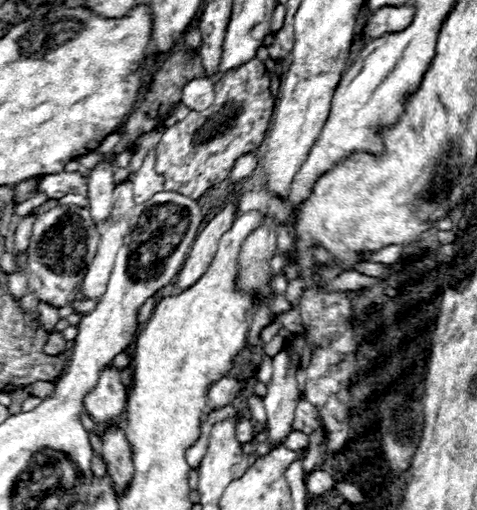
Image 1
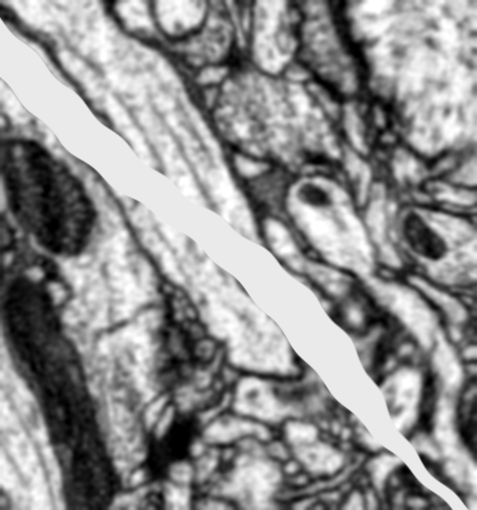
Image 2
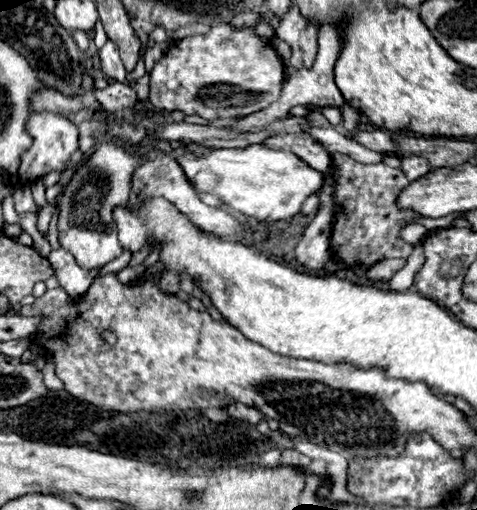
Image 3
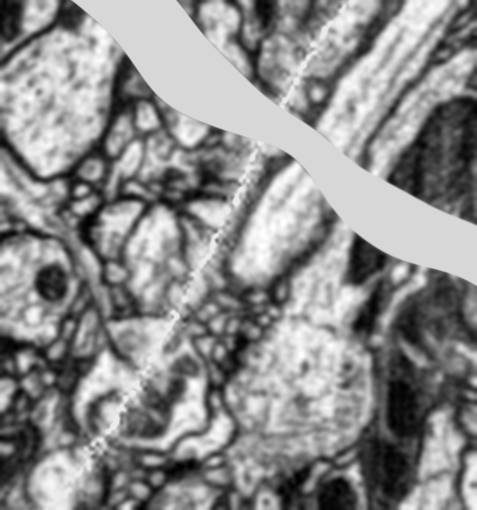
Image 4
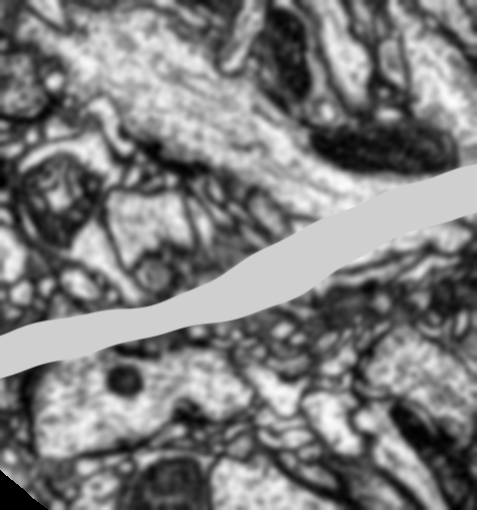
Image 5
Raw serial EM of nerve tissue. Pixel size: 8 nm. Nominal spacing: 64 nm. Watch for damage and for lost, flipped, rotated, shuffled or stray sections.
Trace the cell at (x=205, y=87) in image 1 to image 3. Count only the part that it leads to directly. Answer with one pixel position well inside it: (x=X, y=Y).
(x=414, y=167)

